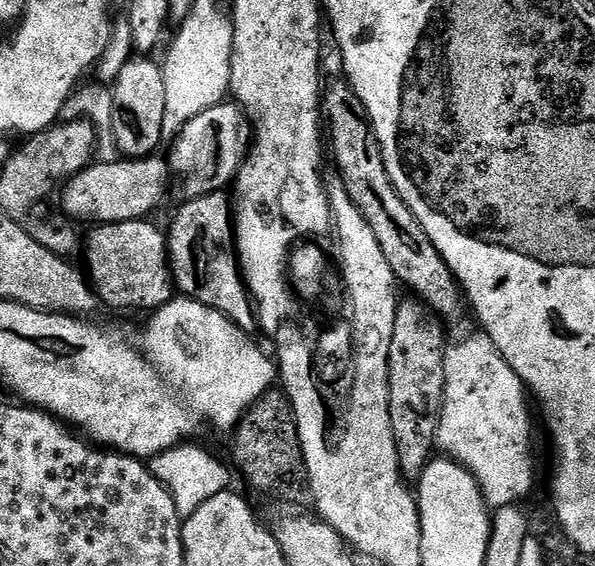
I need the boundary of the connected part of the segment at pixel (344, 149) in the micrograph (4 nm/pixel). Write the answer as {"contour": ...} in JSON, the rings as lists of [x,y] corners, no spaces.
{"contour":[[[347,80],[339,81],[332,82],[329,86],[327,83],[322,94],[322,110],[327,123],[328,120],[330,122],[330,152],[336,156],[336,164],[344,180],[343,189],[348,191],[352,202],[366,216],[370,228],[374,228],[374,237],[378,240],[382,256],[386,256],[386,264],[390,264],[397,283],[404,285],[405,282],[412,289],[409,291],[421,302],[425,302],[437,318],[449,327],[456,326],[464,318],[466,295],[438,248],[434,248],[430,236],[426,236],[422,224],[418,224],[414,212],[410,212],[410,208],[394,188],[386,172],[378,136],[362,100]]]}

